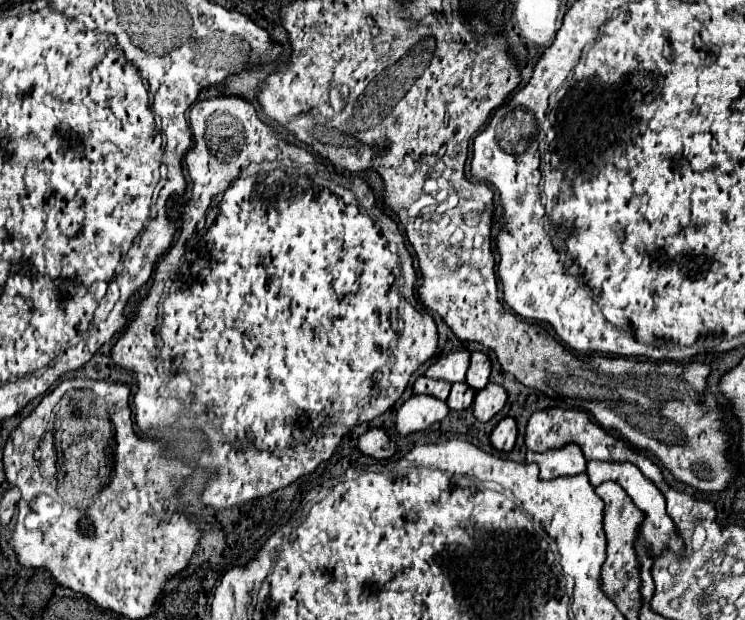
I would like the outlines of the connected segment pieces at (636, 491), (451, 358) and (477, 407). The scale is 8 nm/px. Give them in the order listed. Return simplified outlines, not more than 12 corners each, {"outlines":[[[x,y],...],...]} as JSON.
{"outlines":[[[588,462],[590,484],[620,484],[644,512],[644,552],[682,552],[666,500],[630,462]],[[450,352],[426,370],[426,378],[464,382],[470,352]],[[488,384],[474,398],[474,418],[488,422],[504,404],[506,390]]]}

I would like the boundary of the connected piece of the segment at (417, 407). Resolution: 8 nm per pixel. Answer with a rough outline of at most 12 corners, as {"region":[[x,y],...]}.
{"region":[[410,396],[396,412],[394,434],[426,430],[450,410],[438,398]]}

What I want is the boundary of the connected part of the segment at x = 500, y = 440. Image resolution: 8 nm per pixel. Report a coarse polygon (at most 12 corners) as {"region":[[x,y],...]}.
{"region":[[506,416],[490,434],[498,452],[510,452],[516,442],[516,422]]}

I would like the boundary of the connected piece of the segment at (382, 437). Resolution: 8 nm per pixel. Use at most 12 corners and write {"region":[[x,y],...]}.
{"region":[[372,428],[356,442],[360,454],[386,460],[394,442],[382,428]]}

